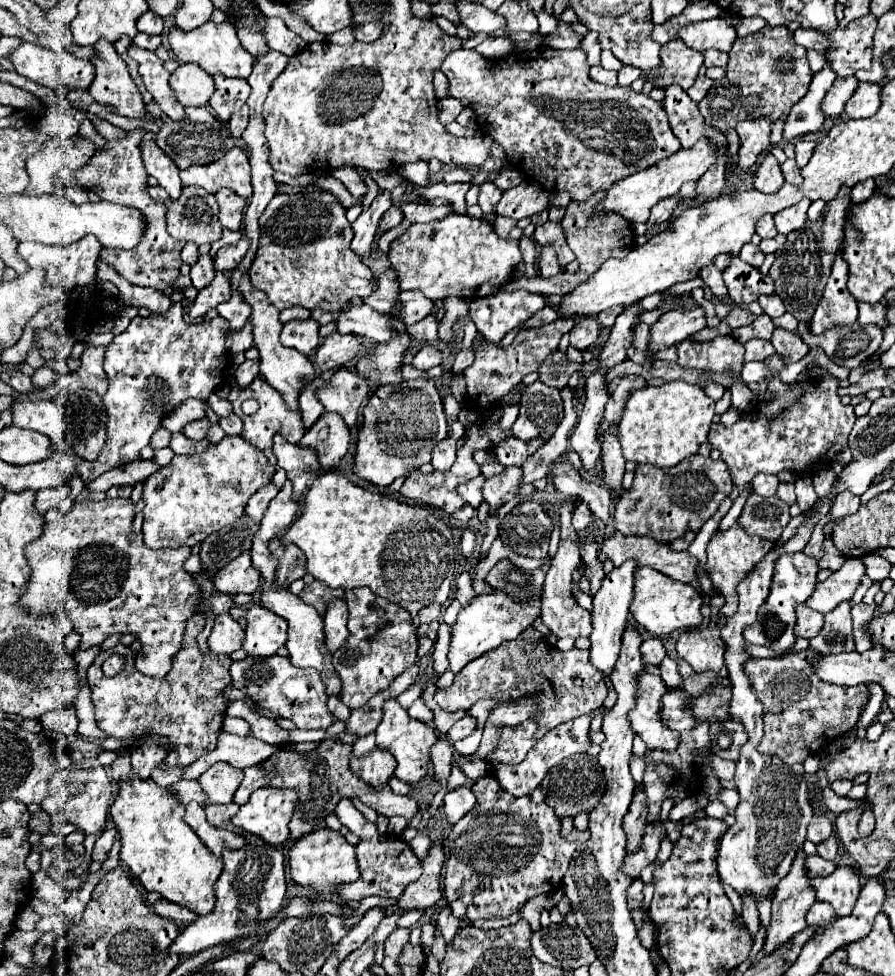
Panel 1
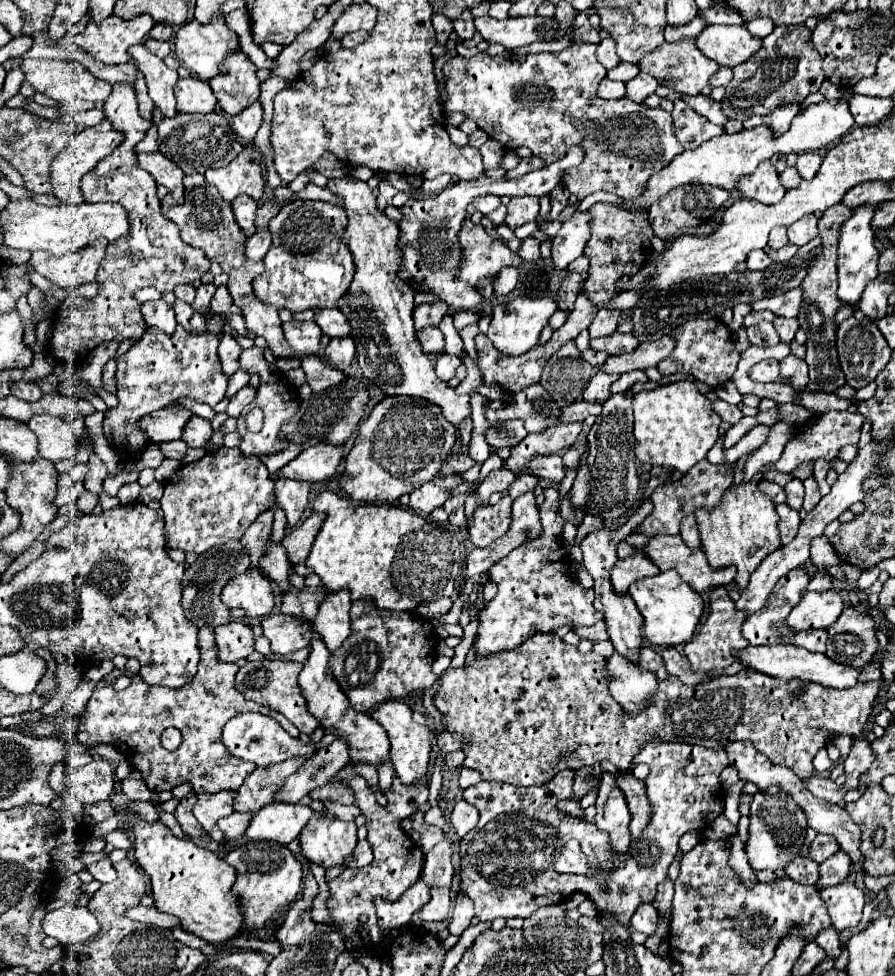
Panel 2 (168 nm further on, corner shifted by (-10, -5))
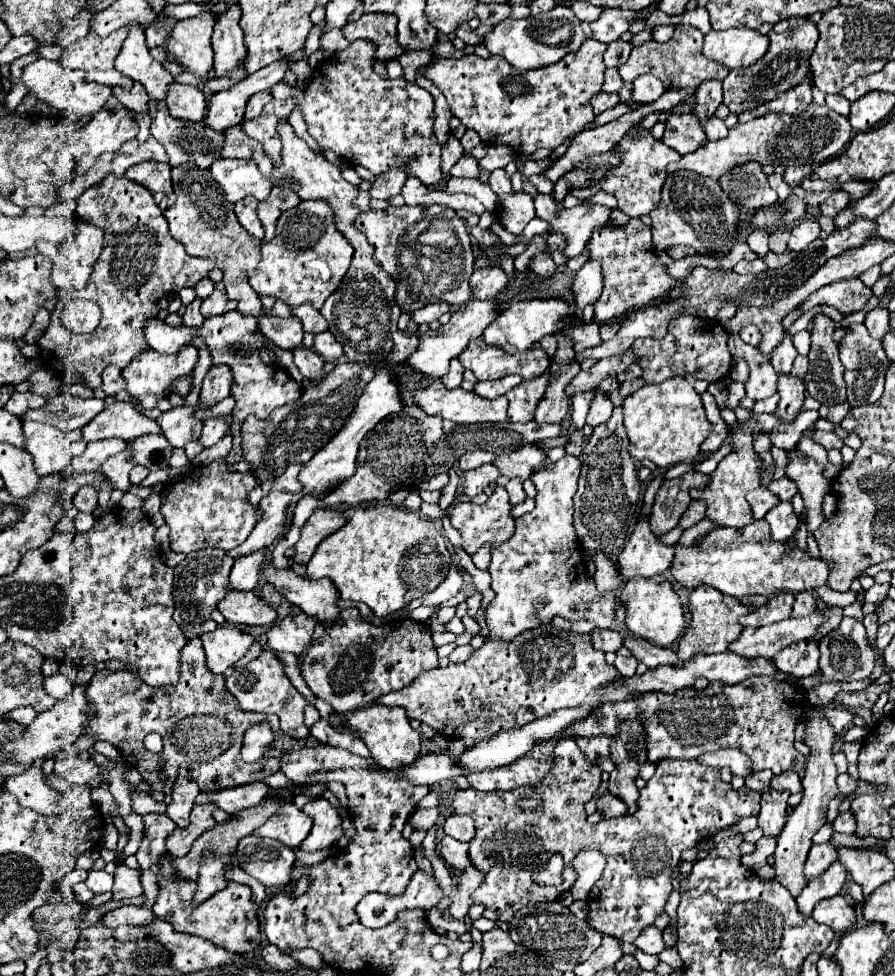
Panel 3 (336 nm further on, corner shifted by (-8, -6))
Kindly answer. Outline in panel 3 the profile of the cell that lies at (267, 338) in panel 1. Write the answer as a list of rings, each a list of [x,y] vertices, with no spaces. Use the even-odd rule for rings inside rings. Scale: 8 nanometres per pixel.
[[[194,161],[172,167],[172,183],[176,203],[164,211],[164,217],[170,223],[170,235],[180,241],[190,255],[216,261],[216,267],[220,267],[224,273],[222,283],[226,293],[230,299],[238,301],[240,313],[262,317],[262,303],[258,293],[248,283],[248,267],[258,265],[260,261],[260,241],[242,229],[234,215],[234,205],[226,199],[222,187],[208,169],[198,169]]]

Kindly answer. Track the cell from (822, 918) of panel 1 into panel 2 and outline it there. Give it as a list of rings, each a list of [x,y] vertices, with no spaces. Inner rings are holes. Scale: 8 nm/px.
[[[830,926],[830,930],[824,930],[816,936],[816,944],[826,950],[828,956],[838,958],[840,956],[840,940],[838,940],[838,930]]]

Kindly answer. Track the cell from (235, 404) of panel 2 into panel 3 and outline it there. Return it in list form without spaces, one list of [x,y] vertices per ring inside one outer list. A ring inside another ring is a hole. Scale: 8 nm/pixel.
[[[218,417],[218,419],[206,419],[198,443],[200,443],[204,449],[206,449],[206,447],[212,447],[214,443],[218,443],[218,441],[224,437],[226,429],[230,427],[230,423],[232,423],[230,419],[222,419],[222,417]]]

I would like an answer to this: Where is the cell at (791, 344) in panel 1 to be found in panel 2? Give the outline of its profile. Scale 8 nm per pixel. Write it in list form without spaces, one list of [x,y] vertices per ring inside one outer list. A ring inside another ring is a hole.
[[[788,354],[782,362],[780,362],[780,376],[788,378],[792,382],[792,388],[806,388],[808,384],[808,364],[794,356],[794,354]]]

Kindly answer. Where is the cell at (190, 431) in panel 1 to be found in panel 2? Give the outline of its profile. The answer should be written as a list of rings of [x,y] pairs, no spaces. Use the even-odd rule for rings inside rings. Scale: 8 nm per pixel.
[[[192,416],[188,426],[184,426],[184,434],[182,434],[182,440],[192,446],[192,448],[198,448],[198,446],[206,446],[208,440],[212,438],[212,426],[208,420],[200,418],[200,416]]]

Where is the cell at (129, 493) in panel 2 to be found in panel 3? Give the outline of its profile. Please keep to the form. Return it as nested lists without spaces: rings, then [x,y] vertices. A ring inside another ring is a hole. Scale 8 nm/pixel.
[[[126,451],[108,457],[108,459],[102,463],[102,467],[100,467],[100,471],[102,471],[102,473],[110,479],[110,483],[114,483],[114,487],[120,489],[120,491],[128,491],[128,487],[130,487],[130,481],[128,481],[130,469],[132,469],[132,467],[130,467],[130,457],[128,457]]]

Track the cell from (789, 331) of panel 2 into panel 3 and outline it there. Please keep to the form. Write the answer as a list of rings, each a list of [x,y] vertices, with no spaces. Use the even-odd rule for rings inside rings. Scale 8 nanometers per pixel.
[[[786,333],[784,339],[782,339],[782,343],[780,343],[780,345],[774,349],[774,353],[772,353],[772,367],[776,369],[776,373],[778,373],[778,375],[790,373],[796,355],[798,355],[798,353],[796,353],[796,349],[794,349],[794,345],[792,345],[792,337]]]

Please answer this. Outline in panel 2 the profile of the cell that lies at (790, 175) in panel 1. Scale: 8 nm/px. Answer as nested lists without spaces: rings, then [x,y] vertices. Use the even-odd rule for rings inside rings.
[[[786,168],[784,172],[780,172],[780,180],[782,180],[782,184],[784,184],[786,190],[796,188],[802,182],[802,178],[800,178],[800,174],[798,174],[796,168]]]

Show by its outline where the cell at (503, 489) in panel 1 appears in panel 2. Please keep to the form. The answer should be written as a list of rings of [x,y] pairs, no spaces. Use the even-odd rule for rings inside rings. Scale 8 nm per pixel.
[[[500,468],[500,470],[492,472],[492,474],[478,486],[476,494],[478,494],[484,502],[488,502],[488,498],[490,498],[494,492],[504,494],[514,480],[516,480],[516,474],[514,474],[514,472],[510,472],[508,468]]]

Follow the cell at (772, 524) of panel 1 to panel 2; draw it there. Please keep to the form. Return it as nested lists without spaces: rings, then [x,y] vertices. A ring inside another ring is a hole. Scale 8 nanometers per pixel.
[[[778,504],[778,530],[782,544],[788,544],[800,526],[800,516],[796,510],[792,510],[788,504]]]

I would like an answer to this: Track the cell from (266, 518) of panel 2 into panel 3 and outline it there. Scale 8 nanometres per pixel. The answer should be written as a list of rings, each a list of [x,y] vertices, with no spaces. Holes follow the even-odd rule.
[[[264,549],[256,551],[254,555],[246,555],[242,559],[236,559],[232,573],[230,573],[228,589],[230,591],[252,591],[258,583],[258,573],[260,573],[264,559],[266,559]]]

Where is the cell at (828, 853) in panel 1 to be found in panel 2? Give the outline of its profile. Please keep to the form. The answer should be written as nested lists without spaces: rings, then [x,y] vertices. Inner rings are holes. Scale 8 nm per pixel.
[[[838,850],[836,854],[832,854],[832,858],[828,858],[828,860],[824,860],[820,864],[820,878],[822,880],[818,882],[818,886],[824,888],[824,886],[834,886],[834,884],[842,882],[848,876],[850,862],[852,860],[842,850]]]

